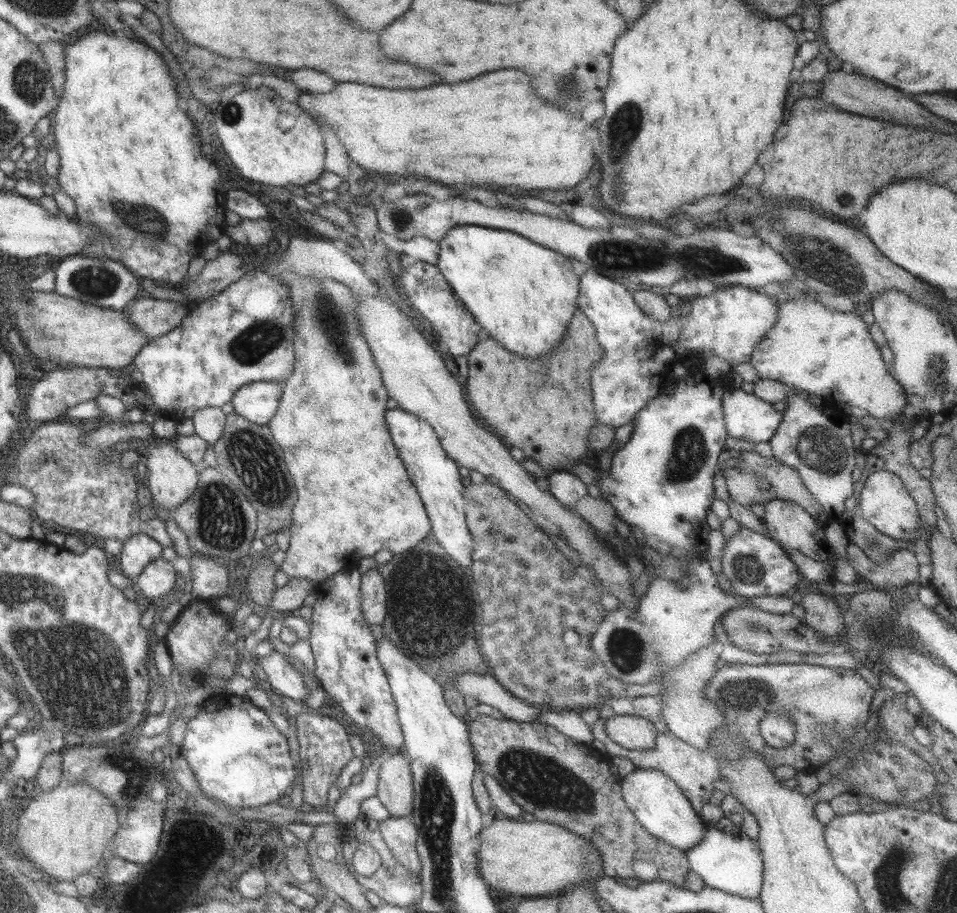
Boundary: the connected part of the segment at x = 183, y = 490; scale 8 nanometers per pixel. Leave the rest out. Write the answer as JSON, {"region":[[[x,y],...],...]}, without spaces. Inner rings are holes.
{"region":[[[172,438],[166,439],[157,445],[149,443],[148,449],[142,455],[142,459],[149,473],[147,488],[151,493],[153,508],[163,507],[163,509],[172,511],[177,505],[187,500],[196,489],[198,482],[197,470],[185,456],[182,456],[181,452],[175,449]]]}

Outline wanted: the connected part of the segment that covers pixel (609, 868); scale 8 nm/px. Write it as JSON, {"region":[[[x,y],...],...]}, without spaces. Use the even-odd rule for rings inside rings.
{"region":[[[477,715],[467,724],[468,737],[474,752],[478,769],[491,775],[503,788],[513,803],[523,809],[523,813],[533,815],[541,822],[553,823],[590,841],[599,851],[604,877],[615,879],[636,879],[638,882],[662,881],[684,888],[688,873],[686,853],[679,848],[659,840],[649,834],[635,815],[627,808],[622,798],[620,783],[623,778],[613,777],[609,772],[610,757],[594,749],[590,744],[577,742],[548,724],[537,720],[517,721],[494,716]]]}

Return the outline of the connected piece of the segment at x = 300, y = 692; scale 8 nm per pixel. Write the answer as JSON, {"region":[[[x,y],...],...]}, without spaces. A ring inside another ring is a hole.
{"region":[[[275,652],[256,661],[267,677],[265,685],[268,689],[297,703],[309,698],[302,674],[283,655]]]}

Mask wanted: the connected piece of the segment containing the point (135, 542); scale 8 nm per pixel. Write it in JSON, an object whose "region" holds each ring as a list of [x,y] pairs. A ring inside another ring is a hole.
{"region":[[[133,534],[125,543],[117,557],[121,574],[131,580],[154,558],[161,557],[162,546],[145,534]]]}

